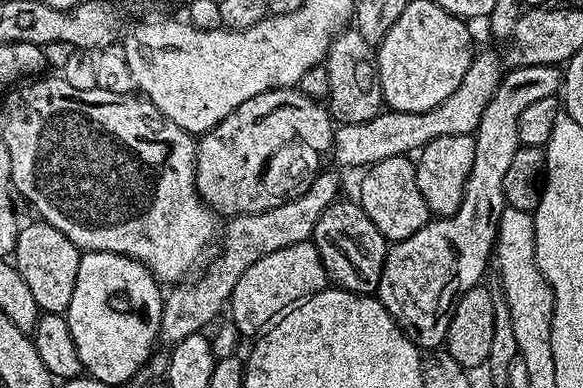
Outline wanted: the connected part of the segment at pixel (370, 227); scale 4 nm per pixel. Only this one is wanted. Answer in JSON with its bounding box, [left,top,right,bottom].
[313,200,389,295]

